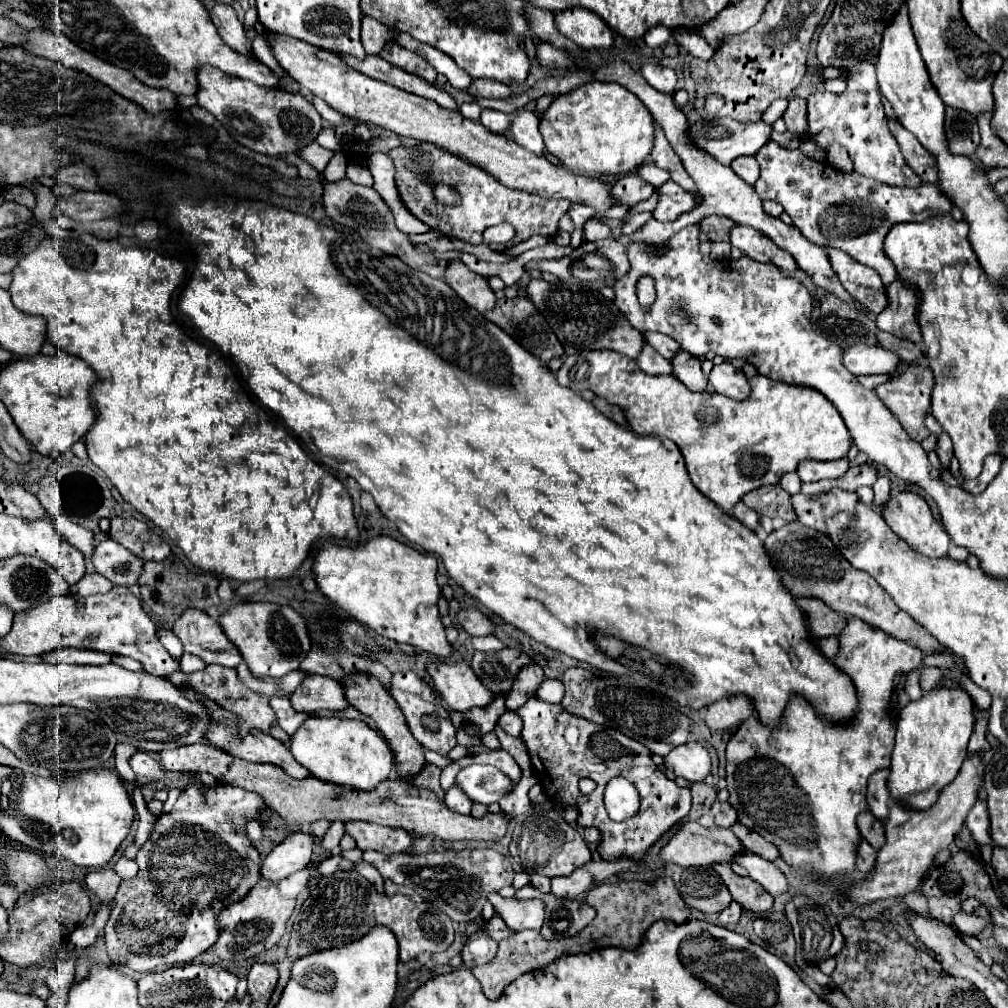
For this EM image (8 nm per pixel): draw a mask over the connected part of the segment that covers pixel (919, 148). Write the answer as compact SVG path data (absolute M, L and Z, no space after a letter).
M887 117L887 123L889 123L889 131L893 133L895 141L901 147L901 153L903 153L907 165L925 183L937 183L937 167L935 167L935 159L929 155L929 151L907 129L903 129L899 121L893 121Z

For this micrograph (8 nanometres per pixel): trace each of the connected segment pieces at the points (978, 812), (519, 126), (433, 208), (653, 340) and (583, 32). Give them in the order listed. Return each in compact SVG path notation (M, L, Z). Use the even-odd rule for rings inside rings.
M981 799L975 801L971 813L965 819L965 825L973 833L973 839L977 843L987 843L987 845L991 843L991 837L989 837L989 815L987 815L985 801L981 801Z
M517 111L515 117L511 119L511 125L509 125L509 131L507 135L521 147L541 155L543 151L543 137L539 133L539 121L541 121L541 115L535 113L535 111Z
M421 143L417 147L397 147L391 149L391 159L395 163L395 183L399 187L403 203L409 207L409 211L427 223L431 229L441 231L449 237L457 237L465 243L479 245L483 243L483 231L491 225L499 223L511 223L517 229L517 235L509 243L491 243L493 251L505 251L507 247L513 247L515 243L523 243L533 235L541 235L545 239L553 239L559 231L559 221L567 213L571 201L569 199L543 199L539 195L531 195L519 189L509 189L503 187L493 175L483 171L477 165L467 163L465 159L439 149L431 143ZM403 167L411 175L421 175L429 185L433 183L447 183L455 187L461 195L461 205L457 207L445 207L435 201L433 197L433 187L403 187Z
M645 333L645 341L649 345L653 345L665 359L673 359L681 351L679 343L675 343L675 339L671 339L663 333Z
M573 7L555 13L557 31L585 51L599 51L613 45L613 31L593 11Z

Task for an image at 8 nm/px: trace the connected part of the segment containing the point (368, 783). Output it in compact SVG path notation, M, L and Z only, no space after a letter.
M305 719L305 723L291 737L291 751L295 759L303 767L307 767L317 779L361 791L375 789L391 775L393 769L393 753L387 741L365 721L357 719Z

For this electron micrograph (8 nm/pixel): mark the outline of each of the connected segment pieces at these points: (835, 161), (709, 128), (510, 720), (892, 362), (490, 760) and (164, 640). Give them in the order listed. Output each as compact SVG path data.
M831 143L831 147L829 147L829 163L831 163L831 167L835 167L835 169L839 169L843 173L853 171L853 163L851 163L847 151L839 143Z
M715 117L713 121L691 125L695 143L725 165L741 155L757 155L771 139L771 133L773 125L765 121L739 123L731 117Z
M507 711L505 715L501 715L499 717L499 725L509 733L509 735L513 735L513 737L519 737L521 735L521 725L523 725L523 721L519 721L519 717L517 717L517 713L511 713L511 711Z
M853 345L845 351L843 363L853 375L895 375L903 365L897 353L879 345Z
M481 751L475 757L463 757L463 759L456 760L461 767L465 765L473 765L473 763L481 763L481 765L493 765L497 767L501 773L505 773L513 785L517 785L517 781L521 779L521 767L515 763L515 759L505 753L505 751Z
M161 629L161 631L159 631L159 641L161 641L161 645L171 653L171 657L173 657L175 661L181 659L181 655L183 655L183 647L181 647L179 639L177 639L175 635L171 635L169 629Z

